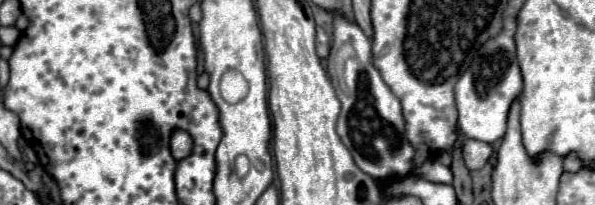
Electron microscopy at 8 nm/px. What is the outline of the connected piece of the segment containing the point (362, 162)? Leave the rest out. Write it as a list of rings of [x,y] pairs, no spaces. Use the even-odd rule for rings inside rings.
[[[335,16],[333,20],[333,46],[327,58],[327,72],[341,102],[337,134],[351,152],[355,164],[365,174],[369,174],[373,180],[387,180],[389,176],[419,176],[429,182],[451,184],[451,170],[441,162],[429,158],[423,164],[417,164],[415,158],[411,158],[413,144],[409,144],[409,140],[405,138],[405,118],[401,112],[401,102],[397,100],[397,96],[393,96],[393,92],[389,92],[377,68],[373,68],[371,40],[357,24],[347,22],[341,16]]]

